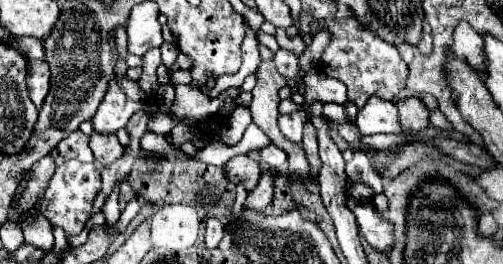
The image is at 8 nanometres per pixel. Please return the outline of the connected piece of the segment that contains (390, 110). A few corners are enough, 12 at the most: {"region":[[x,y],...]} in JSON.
{"region":[[370,96],[358,108],[362,134],[406,134],[398,130],[394,102]]}

